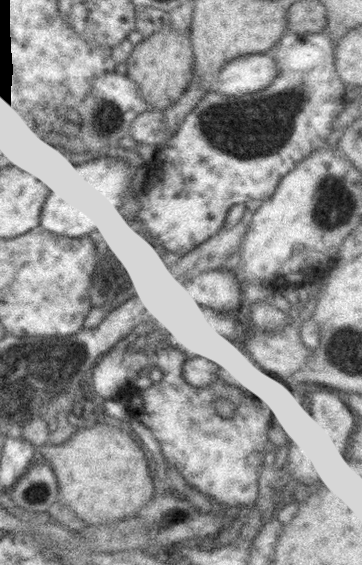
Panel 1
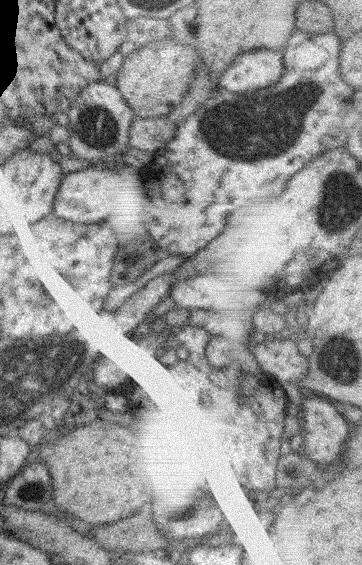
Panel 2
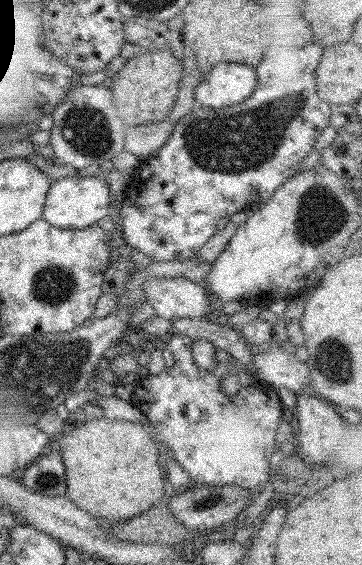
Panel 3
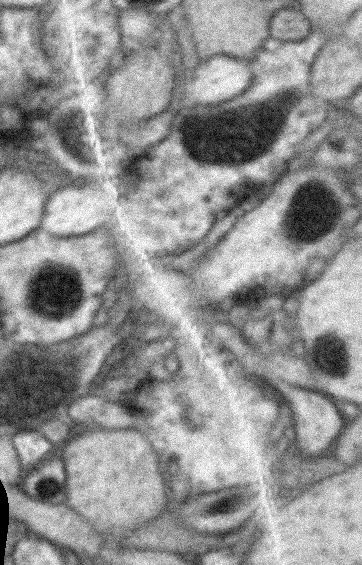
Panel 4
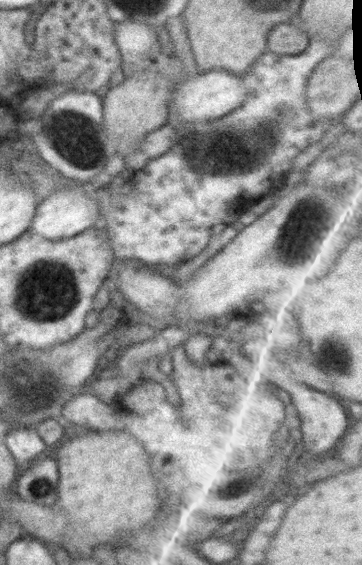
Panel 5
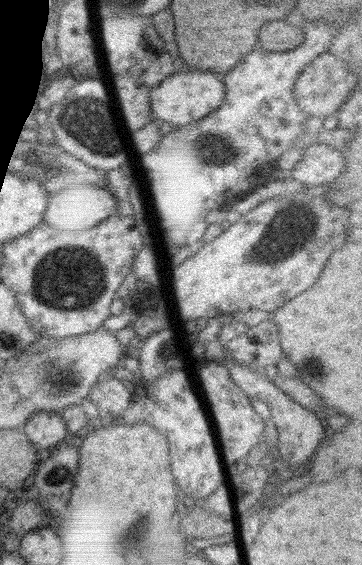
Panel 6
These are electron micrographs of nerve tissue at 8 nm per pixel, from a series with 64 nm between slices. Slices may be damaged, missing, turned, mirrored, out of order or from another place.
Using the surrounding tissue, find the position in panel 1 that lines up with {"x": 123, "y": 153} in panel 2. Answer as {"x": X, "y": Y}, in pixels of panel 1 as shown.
{"x": 126, "y": 147}

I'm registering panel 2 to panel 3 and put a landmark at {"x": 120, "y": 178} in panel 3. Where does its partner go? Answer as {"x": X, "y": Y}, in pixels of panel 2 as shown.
{"x": 128, "y": 173}

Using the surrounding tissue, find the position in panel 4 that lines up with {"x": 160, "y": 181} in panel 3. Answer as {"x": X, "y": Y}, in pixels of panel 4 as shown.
{"x": 158, "y": 174}

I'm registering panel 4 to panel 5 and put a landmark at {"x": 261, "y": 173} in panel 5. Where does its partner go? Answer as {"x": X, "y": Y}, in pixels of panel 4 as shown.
{"x": 263, "y": 159}

